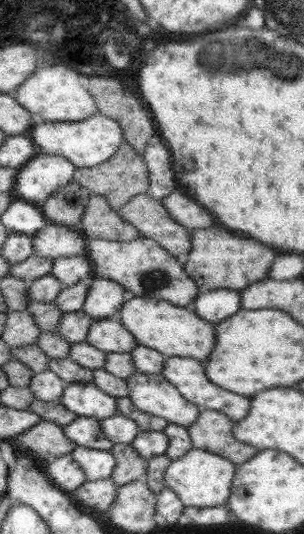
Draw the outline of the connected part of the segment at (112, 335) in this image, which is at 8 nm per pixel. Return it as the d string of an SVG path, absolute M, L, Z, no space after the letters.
M102 318L92 322L85 343L104 352L132 352L138 345L136 338L117 318Z

